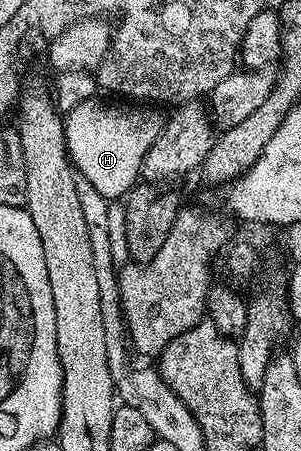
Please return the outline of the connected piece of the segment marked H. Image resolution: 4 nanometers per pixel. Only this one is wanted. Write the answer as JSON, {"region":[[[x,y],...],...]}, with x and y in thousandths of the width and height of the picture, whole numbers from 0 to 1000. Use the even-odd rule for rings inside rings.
{"region":[[[306,215],[259,228],[219,253],[223,337],[259,386],[309,410],[359,446],[382,446],[419,430],[465,399],[465,370],[495,324],[532,299],[548,271],[522,242],[462,233],[375,233]]]}

